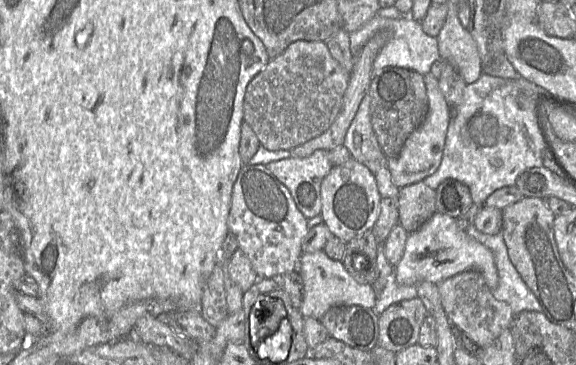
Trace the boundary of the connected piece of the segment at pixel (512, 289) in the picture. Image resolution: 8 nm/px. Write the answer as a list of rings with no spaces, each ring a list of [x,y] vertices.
[[[470,224],[466,233],[493,253],[498,272],[498,286],[492,291],[493,297],[507,303],[514,316],[523,311],[542,312],[543,308],[538,299],[523,281],[509,258],[502,231],[495,235],[487,235],[479,232],[474,224]]]

